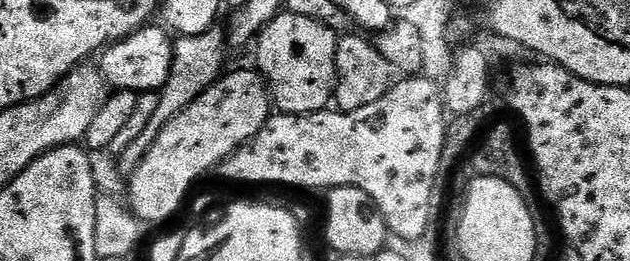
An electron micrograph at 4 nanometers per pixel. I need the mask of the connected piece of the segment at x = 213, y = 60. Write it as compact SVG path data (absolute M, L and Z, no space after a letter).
M213 28L202 32L198 36L180 36L172 44L172 63L170 64L170 76L166 84L158 91L160 99L158 108L154 111L152 119L146 123L146 128L130 143L124 152L119 154L120 170L124 176L130 176L138 168L138 164L146 156L146 152L154 144L158 132L174 120L187 106L194 104L202 92L206 92L217 78L221 77L224 62L224 50L226 51L226 34L223 29Z

